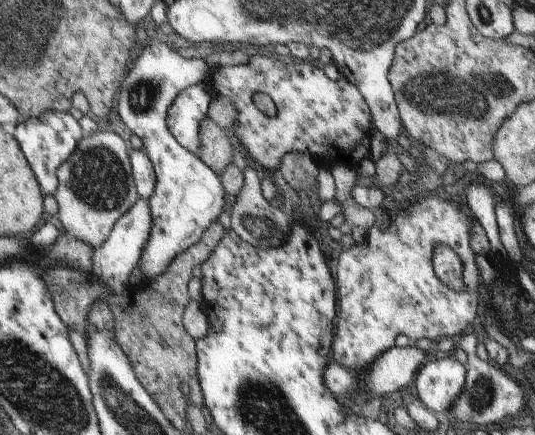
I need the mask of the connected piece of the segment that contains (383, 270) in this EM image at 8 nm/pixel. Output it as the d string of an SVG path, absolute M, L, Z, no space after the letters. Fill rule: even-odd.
M436 196L423 197L420 201L408 206L406 209L401 209L396 216L396 219L392 221L390 226L381 231L379 227L372 226L367 230L366 243L355 243L348 251L342 251L338 267L336 267L336 285L339 285L339 300L340 300L340 321L336 321L336 341L332 341L332 357L338 365L342 365L344 369L348 371L354 371L354 373L362 373L366 371L378 357L383 356L385 352L394 348L394 339L398 335L407 335L411 340L418 341L421 339L430 339L432 341L438 341L441 338L450 338L458 333L462 333L466 329L466 323L470 325L474 319L478 317L478 307L476 307L476 291L480 291L481 275L478 275L476 271L476 263L474 263L474 251L470 247L470 229L472 225L476 223L476 217L472 213L471 208L467 205L458 204L452 200L442 201L442 199L436 199ZM435 245L448 245L450 249L454 249L456 253L460 255L460 259L464 261L463 281L464 289L462 291L454 291L450 289L448 285L444 285L444 282L436 277L434 268L434 250Z

